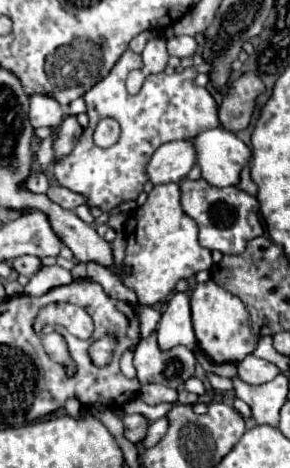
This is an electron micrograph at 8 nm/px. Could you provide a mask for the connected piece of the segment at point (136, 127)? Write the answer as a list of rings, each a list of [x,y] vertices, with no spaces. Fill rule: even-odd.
[[[127,49],[111,69],[111,73],[85,93],[89,125],[79,137],[73,151],[53,163],[53,175],[59,185],[71,189],[73,193],[85,195],[89,207],[99,207],[105,213],[113,211],[129,199],[137,199],[147,181],[145,165],[157,147],[171,141],[193,139],[197,133],[219,125],[217,107],[213,111],[211,93],[205,87],[193,85],[193,79],[197,75],[193,67],[173,75],[147,75],[141,91],[137,95],[129,95],[125,89],[127,75],[131,69],[141,67],[141,55]],[[107,117],[115,119],[121,125],[121,137],[109,149],[101,149],[93,143],[93,131],[97,123]]]

